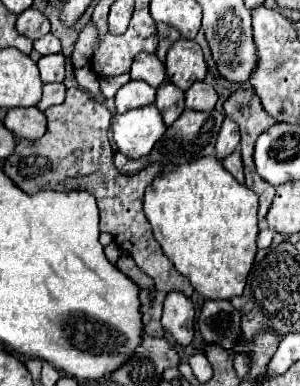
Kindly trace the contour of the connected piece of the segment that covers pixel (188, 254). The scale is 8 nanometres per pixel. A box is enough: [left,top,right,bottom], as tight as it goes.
[145,156,257,300]

